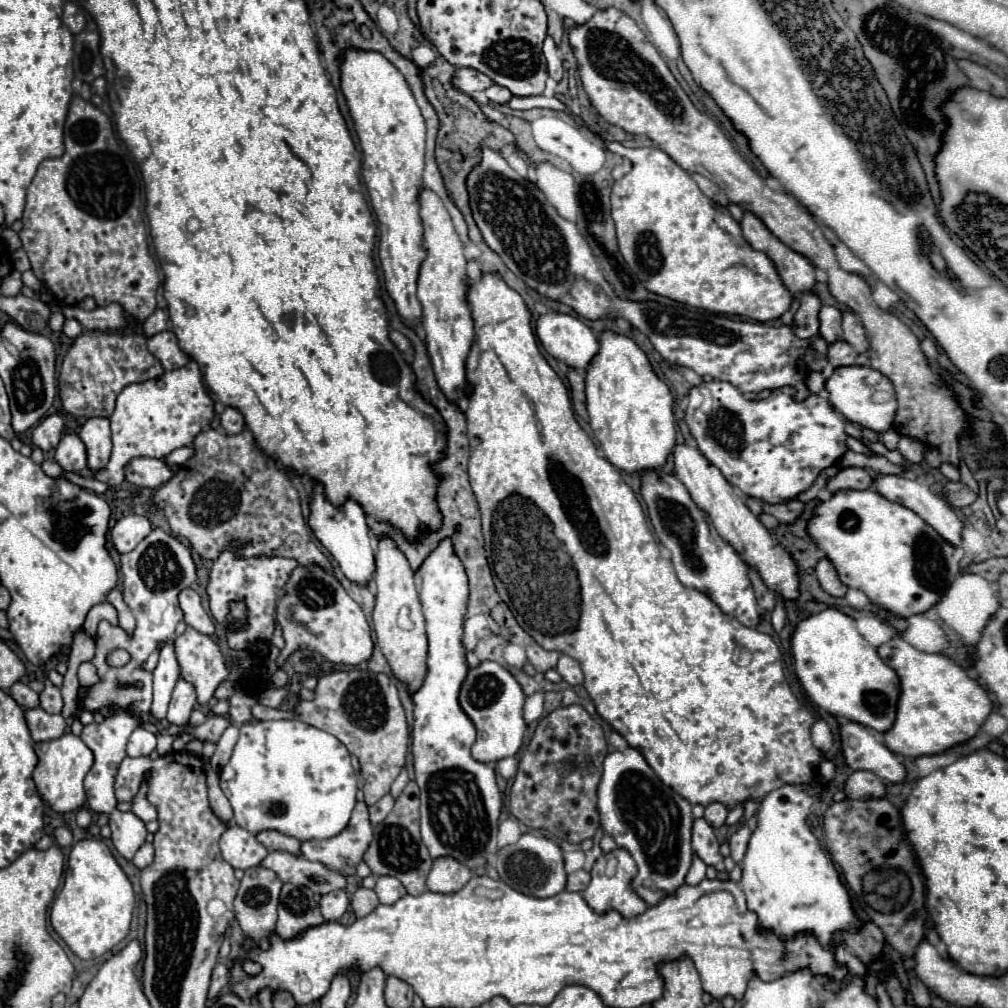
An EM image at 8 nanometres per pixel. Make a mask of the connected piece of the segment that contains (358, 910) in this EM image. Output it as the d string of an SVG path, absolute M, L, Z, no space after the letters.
M360 887L354 897L352 897L352 909L354 909L354 915L356 919L362 919L366 913L374 911L374 907L378 907L378 897L372 889L366 889L366 887Z

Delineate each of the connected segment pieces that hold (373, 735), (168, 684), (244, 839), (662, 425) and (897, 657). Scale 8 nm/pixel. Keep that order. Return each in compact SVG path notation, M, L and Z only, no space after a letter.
M364 669L322 675L318 679L318 687L314 689L314 699L300 701L294 711L300 721L334 735L352 755L358 757L360 771L366 779L366 805L374 805L390 791L392 781L406 763L410 729L398 697L398 689L388 675L370 673Z
M166 641L160 647L160 661L154 669L154 701L152 701L152 715L162 719L166 717L168 703L172 697L172 689L180 677L180 665L174 653L174 641Z
M238 825L228 827L228 831L222 835L220 851L222 851L222 857L234 869L256 867L268 855L266 847L262 843L258 843L250 831L246 831Z
M614 331L600 333L600 349L586 367L586 407L590 415L590 427L594 437L600 441L608 461L628 473L638 473L642 469L660 469L668 453L676 445L676 423L672 411L674 399L664 381L654 373L646 353L626 335Z
M894 637L878 647L878 655L900 677L896 719L892 729L882 735L884 745L898 755L936 755L956 743L968 741L992 711L988 693L978 685L978 681L970 679L962 667L940 653L918 651L902 637Z

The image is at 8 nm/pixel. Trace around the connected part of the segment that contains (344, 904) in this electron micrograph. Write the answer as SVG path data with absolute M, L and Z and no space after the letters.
M332 891L328 895L322 895L320 901L320 909L326 921L340 921L340 917L346 913L348 909L348 895L344 891Z

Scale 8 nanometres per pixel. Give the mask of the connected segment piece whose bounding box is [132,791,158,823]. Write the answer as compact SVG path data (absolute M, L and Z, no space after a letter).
M140 791L140 793L134 797L134 801L132 801L132 811L134 811L144 823L154 821L154 819L158 817L156 809L154 809L154 807L148 803L148 799L144 797L144 791Z

